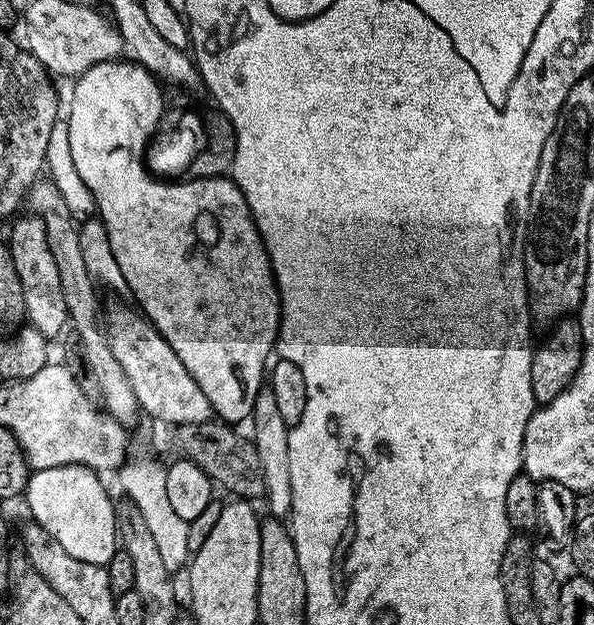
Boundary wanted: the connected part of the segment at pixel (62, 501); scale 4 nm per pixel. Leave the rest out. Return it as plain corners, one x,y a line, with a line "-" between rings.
78,464
33,470
26,482
24,500
31,520
59,541
66,553
78,561
106,566
118,550
120,536
117,508
101,479
90,467

